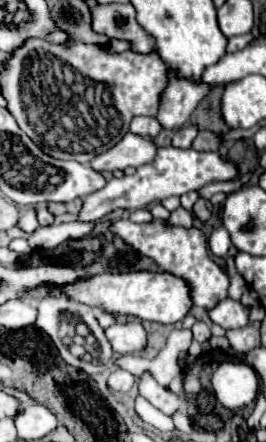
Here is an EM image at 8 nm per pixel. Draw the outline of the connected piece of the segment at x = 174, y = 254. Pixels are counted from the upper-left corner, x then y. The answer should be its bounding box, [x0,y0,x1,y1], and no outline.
[109,219,229,309]

